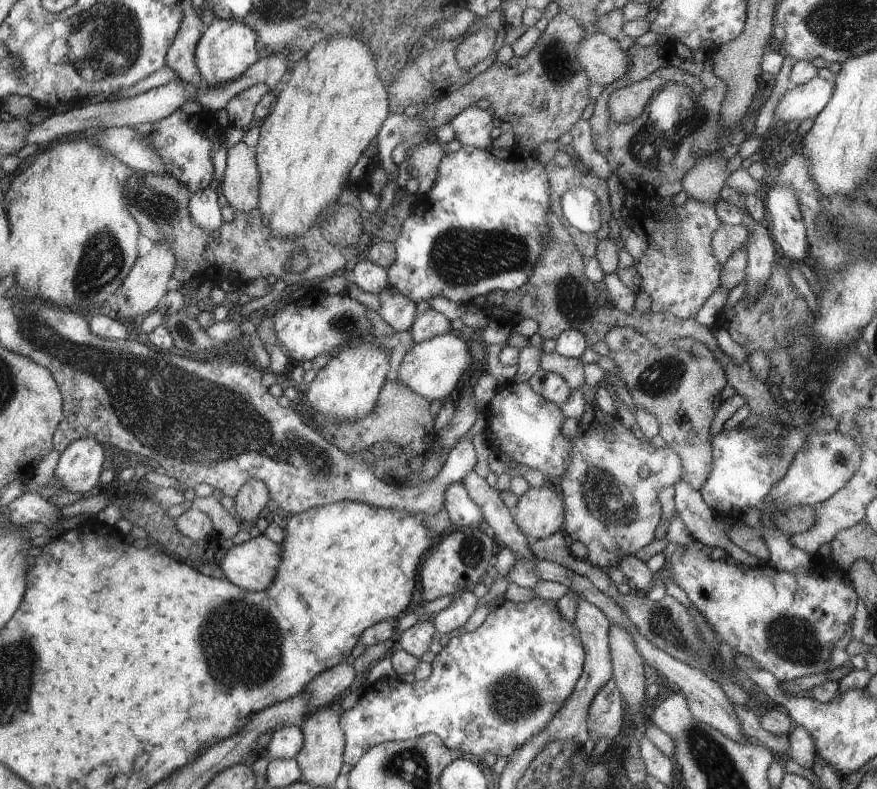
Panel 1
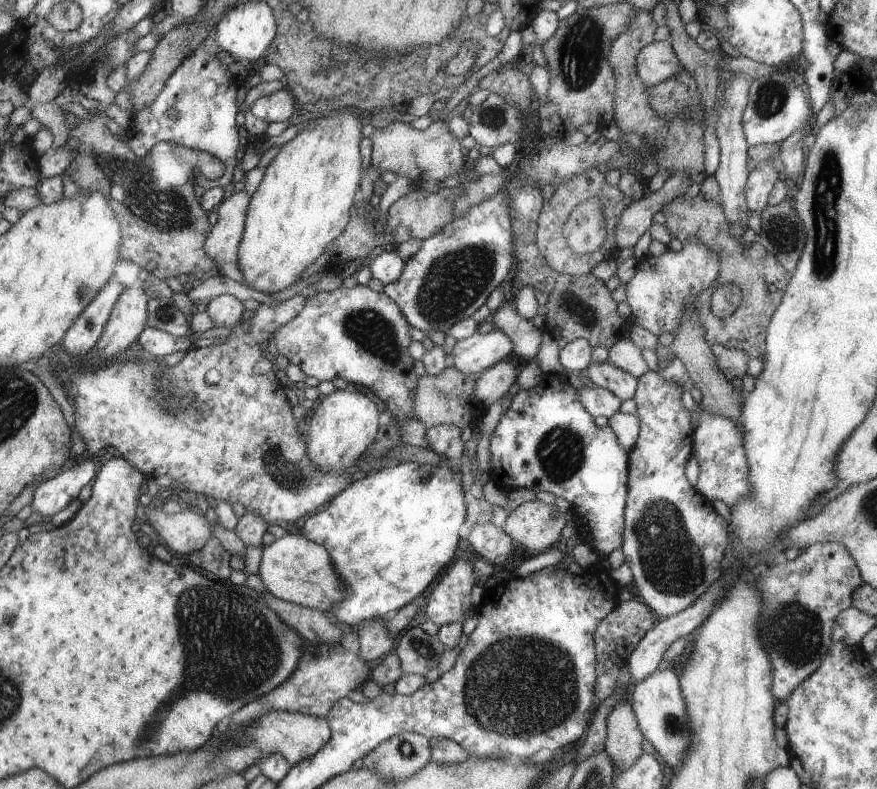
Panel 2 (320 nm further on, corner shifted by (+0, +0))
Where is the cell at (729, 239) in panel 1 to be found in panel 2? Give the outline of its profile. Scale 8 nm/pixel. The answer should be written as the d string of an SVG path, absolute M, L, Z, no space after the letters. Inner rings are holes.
M698 242L684 244L678 252L667 249L658 257L650 254L642 257L636 264L634 278L627 285L626 301L632 309L632 320L656 337L664 332L673 336L686 304L715 283L719 270L720 258L716 252Z

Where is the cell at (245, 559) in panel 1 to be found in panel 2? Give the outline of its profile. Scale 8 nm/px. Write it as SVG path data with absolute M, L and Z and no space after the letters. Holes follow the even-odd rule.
M286 534L282 538L276 538L270 546L264 546L257 574L272 596L319 610L329 620L332 619L332 608L346 598L346 586L336 574L331 554L328 554L324 546L303 535Z

